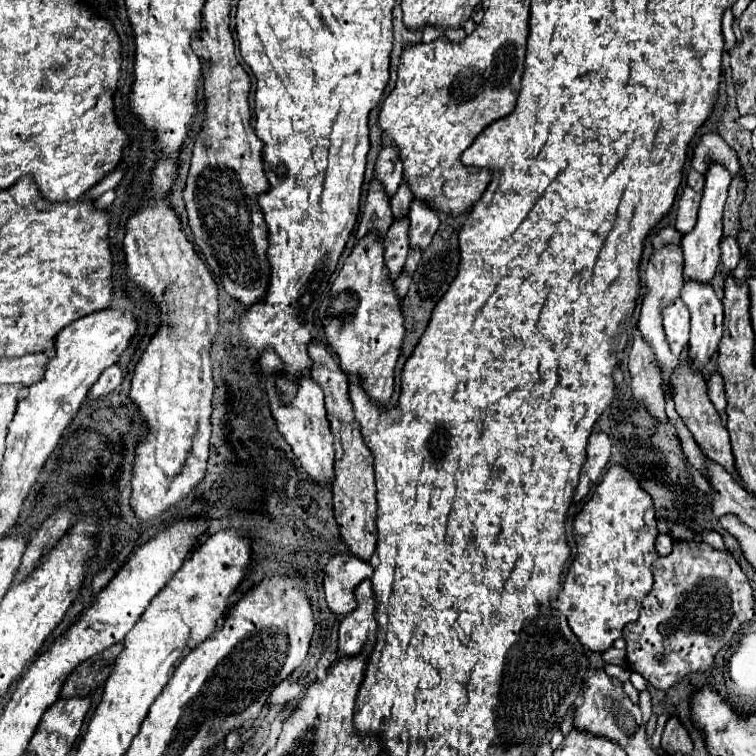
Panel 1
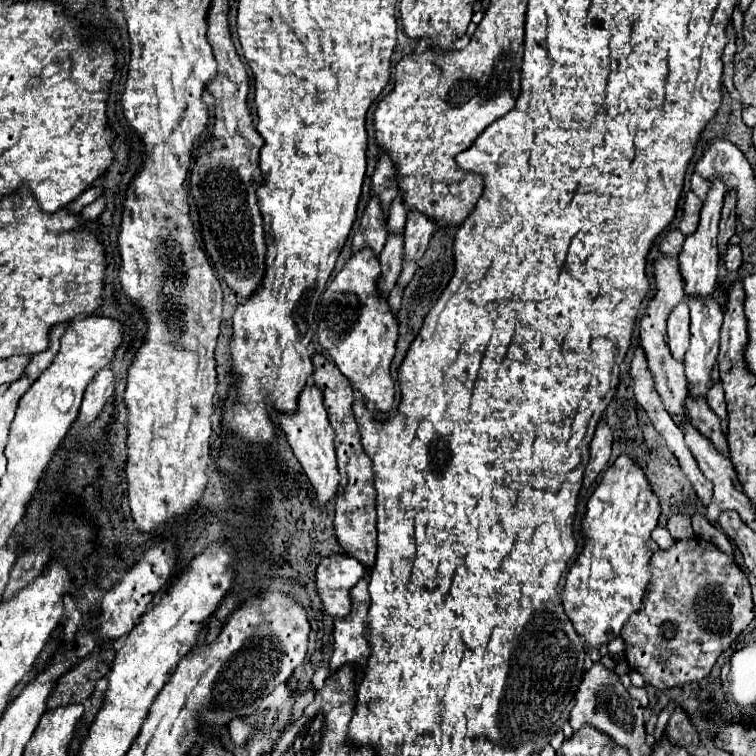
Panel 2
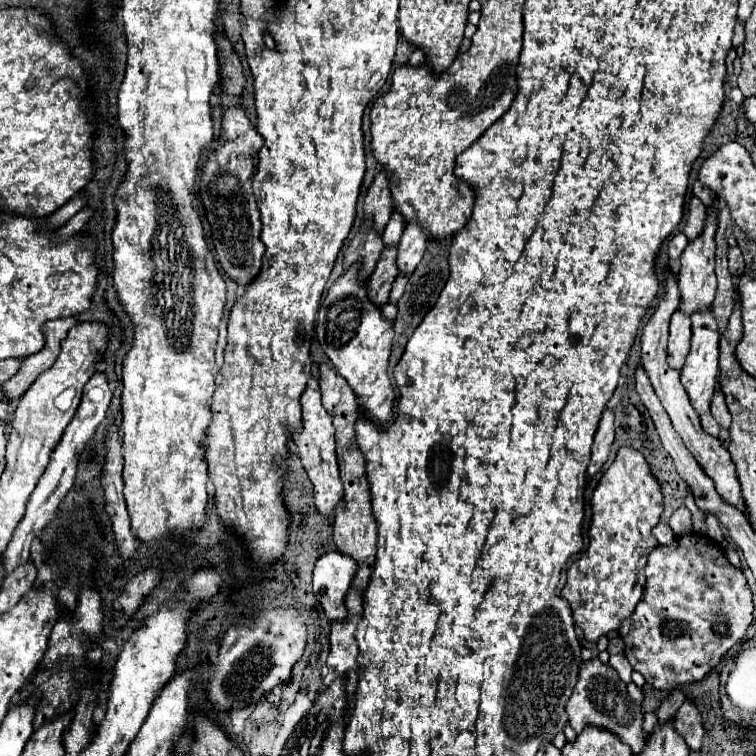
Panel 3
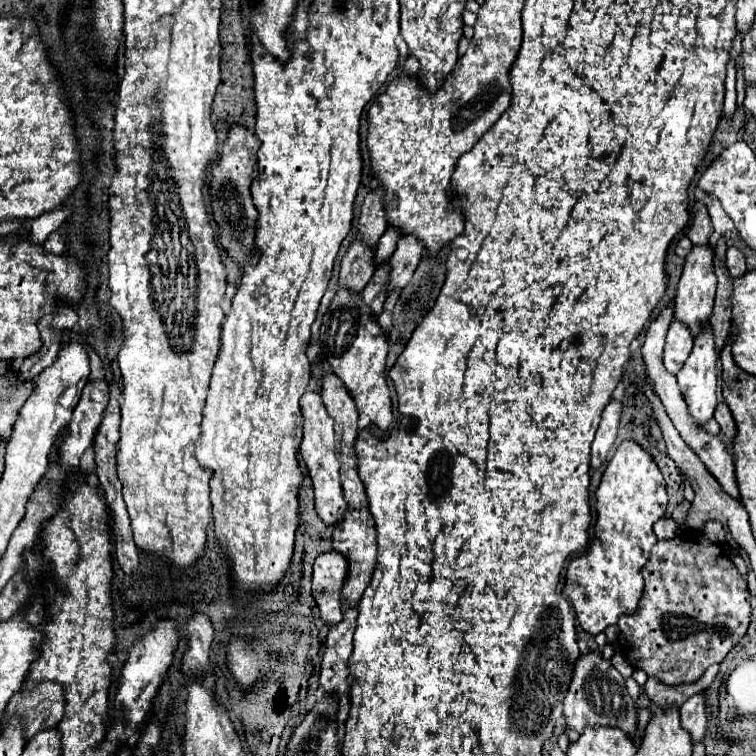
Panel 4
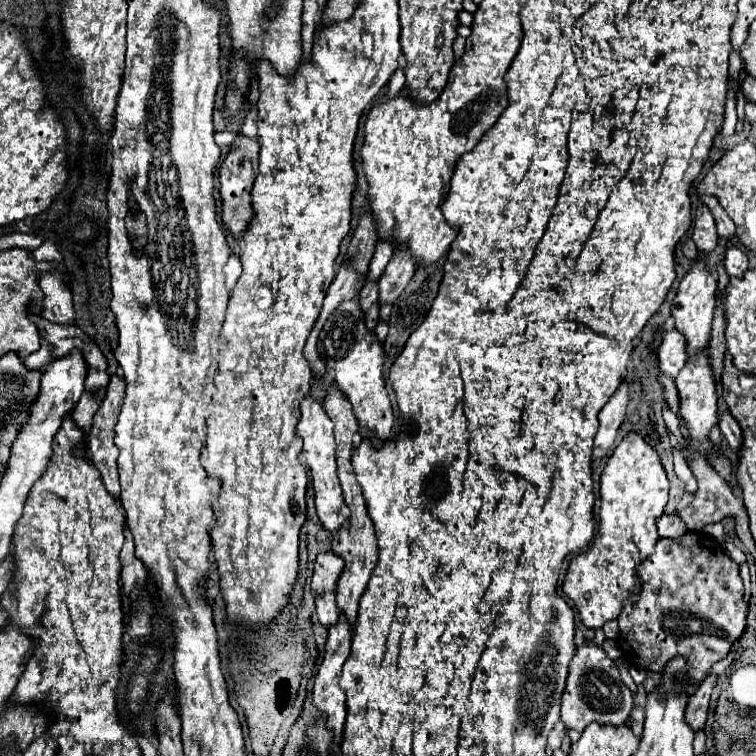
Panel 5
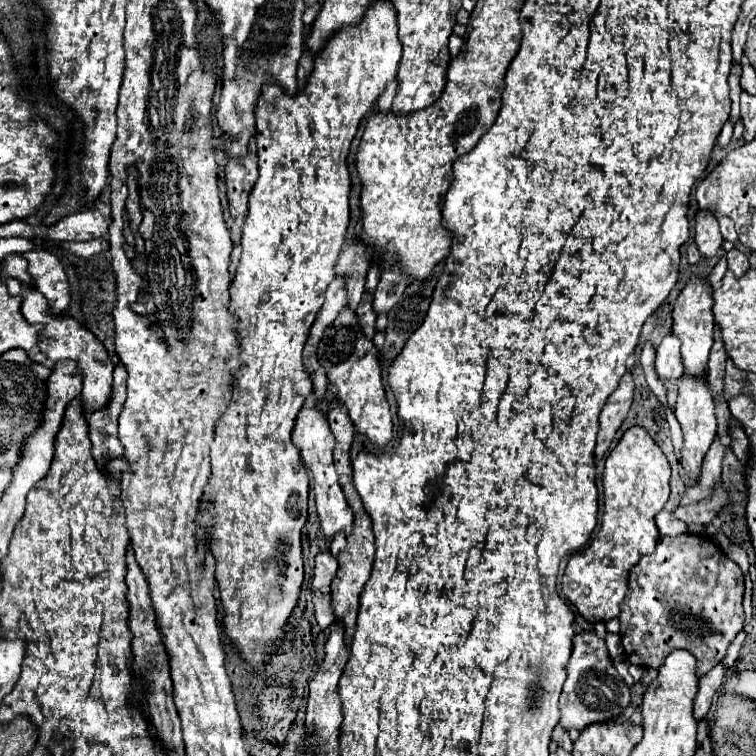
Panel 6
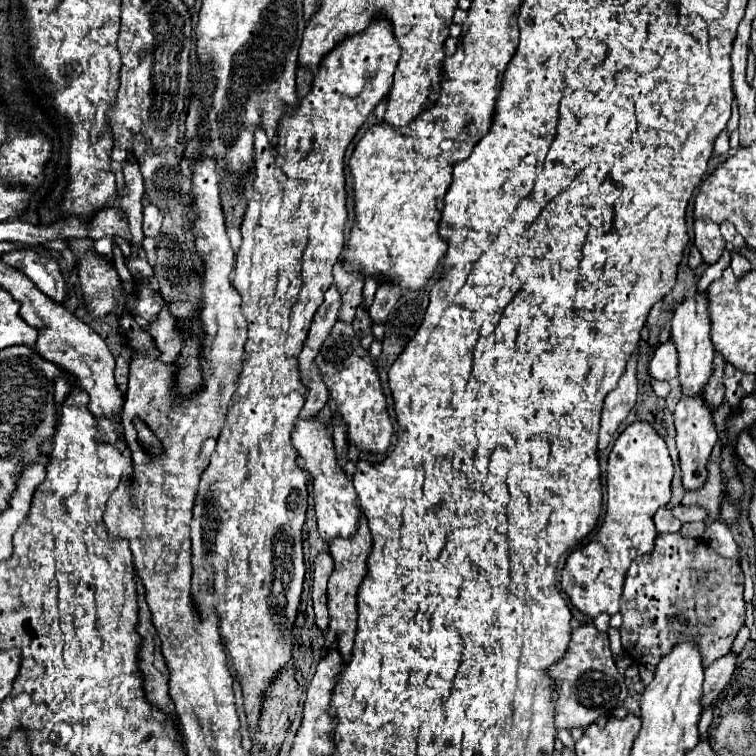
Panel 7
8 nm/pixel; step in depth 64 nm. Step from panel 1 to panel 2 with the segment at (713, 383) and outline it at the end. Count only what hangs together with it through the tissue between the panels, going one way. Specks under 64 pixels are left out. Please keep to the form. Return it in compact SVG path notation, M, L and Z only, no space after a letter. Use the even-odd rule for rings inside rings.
M714 384L706 396L706 402L708 406L712 408L712 412L722 420L726 422L728 420L728 412L726 412L726 404L724 404L724 392L722 392L722 386L720 384Z

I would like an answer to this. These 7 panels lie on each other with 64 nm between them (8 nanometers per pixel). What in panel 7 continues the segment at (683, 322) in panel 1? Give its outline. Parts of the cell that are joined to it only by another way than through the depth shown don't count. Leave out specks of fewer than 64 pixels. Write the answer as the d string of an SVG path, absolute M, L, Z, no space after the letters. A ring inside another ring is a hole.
M672 340L656 348L654 358L650 360L648 372L654 380L672 380L678 376L678 356L676 356L676 348Z

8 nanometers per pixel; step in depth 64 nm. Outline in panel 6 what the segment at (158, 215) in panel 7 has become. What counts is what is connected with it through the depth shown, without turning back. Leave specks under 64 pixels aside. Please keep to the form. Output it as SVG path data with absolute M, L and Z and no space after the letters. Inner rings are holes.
M144 210L144 220L140 224L140 234L144 238L150 239L154 236L154 230L156 230L156 218L154 218L154 214L150 210Z

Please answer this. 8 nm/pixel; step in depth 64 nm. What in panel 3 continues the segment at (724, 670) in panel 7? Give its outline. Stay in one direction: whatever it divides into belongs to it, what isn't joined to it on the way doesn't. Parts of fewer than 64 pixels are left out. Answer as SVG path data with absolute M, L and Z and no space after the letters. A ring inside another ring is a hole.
M686 700L674 718L676 718L676 722L674 722L676 730L684 736L690 750L700 750L702 738L704 738L704 726L702 726L702 716L700 716L698 704L694 700Z

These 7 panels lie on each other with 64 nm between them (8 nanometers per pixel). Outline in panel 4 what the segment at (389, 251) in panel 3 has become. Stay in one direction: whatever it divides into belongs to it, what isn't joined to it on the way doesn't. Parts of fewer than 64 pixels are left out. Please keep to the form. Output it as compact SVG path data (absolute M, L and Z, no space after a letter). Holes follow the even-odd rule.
M382 264L376 268L374 276L370 278L370 282L366 284L366 288L362 290L362 300L370 306L372 314L374 316L380 316L382 310L384 310L384 300L386 300L386 272L388 270L388 264Z

